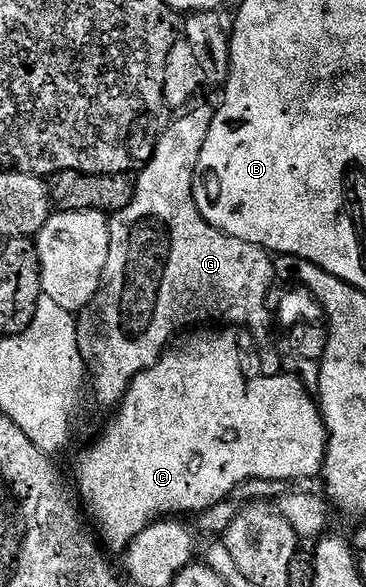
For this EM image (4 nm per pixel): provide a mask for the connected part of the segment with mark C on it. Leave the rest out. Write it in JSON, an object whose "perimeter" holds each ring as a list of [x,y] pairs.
{"perimeter":[[[227,326],[215,330],[219,332],[207,331],[211,330],[195,330],[187,334],[192,336],[184,335],[174,347],[160,356],[152,368],[146,368],[144,372],[137,374],[137,378],[133,378],[129,390],[124,394],[123,401],[114,409],[115,417],[104,426],[103,433],[92,442],[91,448],[85,449],[79,456],[79,465],[75,468],[75,476],[79,479],[77,496],[102,547],[108,553],[126,553],[127,547],[131,545],[133,538],[137,538],[137,534],[141,534],[141,530],[164,518],[179,514],[175,512],[202,514],[214,504],[224,503],[230,497],[227,495],[234,488],[241,487],[246,480],[307,480],[310,476],[318,477],[323,471],[323,462],[327,458],[327,427],[319,405],[313,399],[307,385],[294,374],[262,374],[263,376],[257,377],[256,380],[247,381],[247,372],[243,369],[243,356],[239,353],[239,336],[235,333],[238,331]]]}

